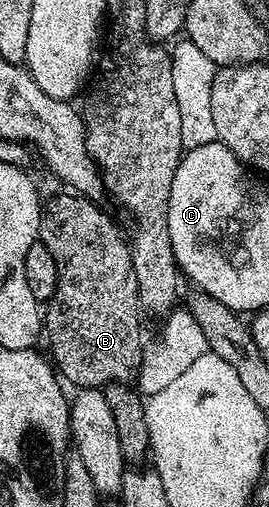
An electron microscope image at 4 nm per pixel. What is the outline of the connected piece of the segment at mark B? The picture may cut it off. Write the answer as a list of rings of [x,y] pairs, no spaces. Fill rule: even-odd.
[[[62,191],[59,197],[54,197],[49,202],[45,202],[42,211],[42,225],[38,229],[38,241],[44,247],[48,247],[48,251],[52,251],[52,259],[56,259],[56,267],[58,268],[58,286],[56,291],[50,296],[50,300],[44,305],[44,333],[50,336],[50,341],[54,346],[51,347],[49,356],[52,358],[53,364],[56,366],[57,372],[61,374],[67,381],[70,380],[74,387],[84,389],[97,389],[105,387],[111,382],[130,383],[137,378],[138,368],[142,362],[142,350],[144,348],[144,340],[142,341],[142,325],[138,322],[138,313],[140,314],[140,306],[138,304],[138,284],[136,283],[136,271],[132,267],[132,255],[127,238],[118,231],[114,226],[114,221],[106,213],[101,213],[97,209],[95,202],[89,197],[75,195],[70,191]]]

